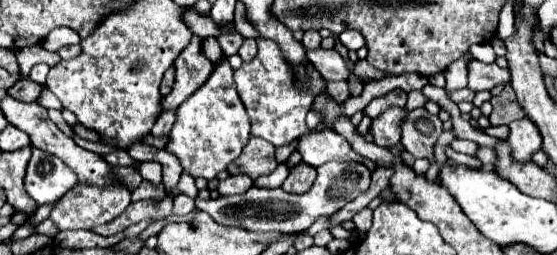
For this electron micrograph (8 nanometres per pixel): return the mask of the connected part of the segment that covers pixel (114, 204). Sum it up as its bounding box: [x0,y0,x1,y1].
[50,186,130,230]

